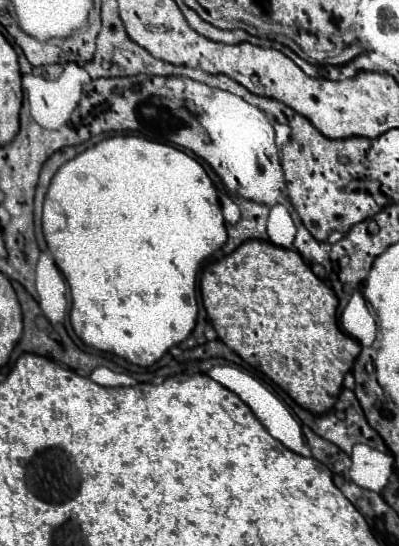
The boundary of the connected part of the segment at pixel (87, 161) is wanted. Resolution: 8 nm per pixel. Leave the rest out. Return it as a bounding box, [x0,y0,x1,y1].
[42,135,227,367]

